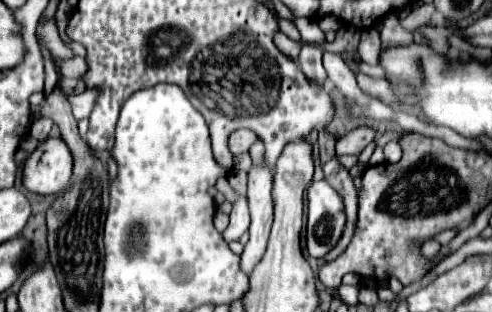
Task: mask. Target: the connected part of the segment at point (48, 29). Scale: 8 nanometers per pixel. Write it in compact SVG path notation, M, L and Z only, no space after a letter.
M47 21L45 25L39 25L37 35L41 37L43 45L53 53L53 57L63 57L63 59L71 59L71 57L75 57L73 51L61 41L55 21Z

